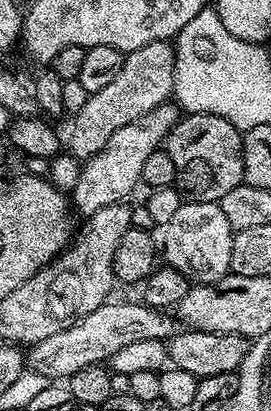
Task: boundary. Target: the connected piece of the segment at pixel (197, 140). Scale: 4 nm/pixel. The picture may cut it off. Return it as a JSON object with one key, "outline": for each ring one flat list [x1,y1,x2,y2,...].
{"outline":[[190,112,181,115,166,137,166,151,174,158,178,188,189,201,219,202,234,186,244,183,244,138,241,129,234,127,218,114]]}

